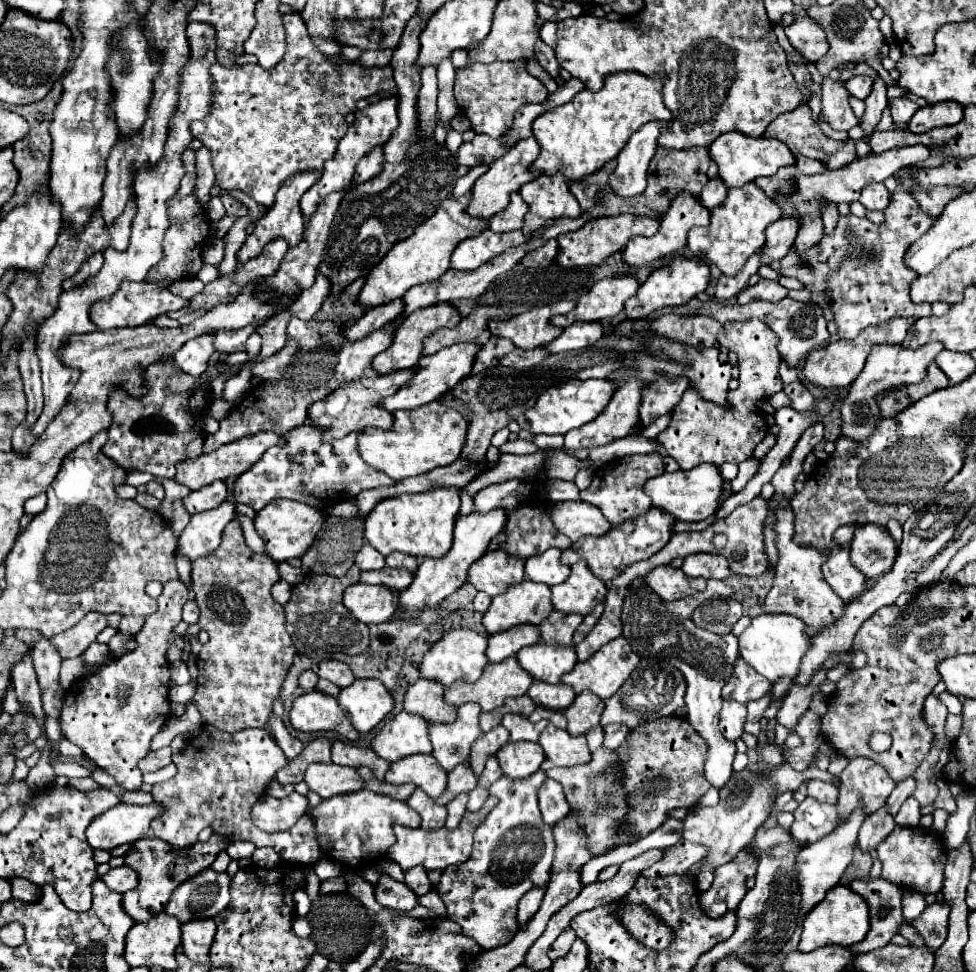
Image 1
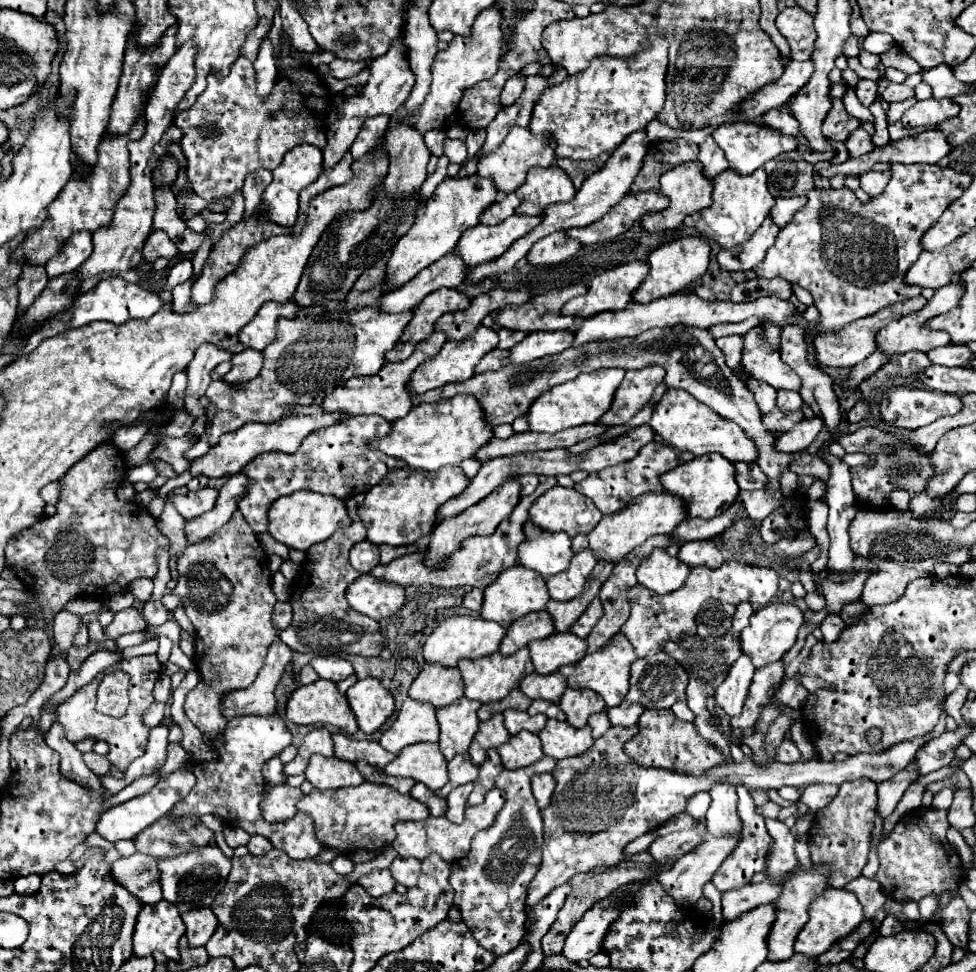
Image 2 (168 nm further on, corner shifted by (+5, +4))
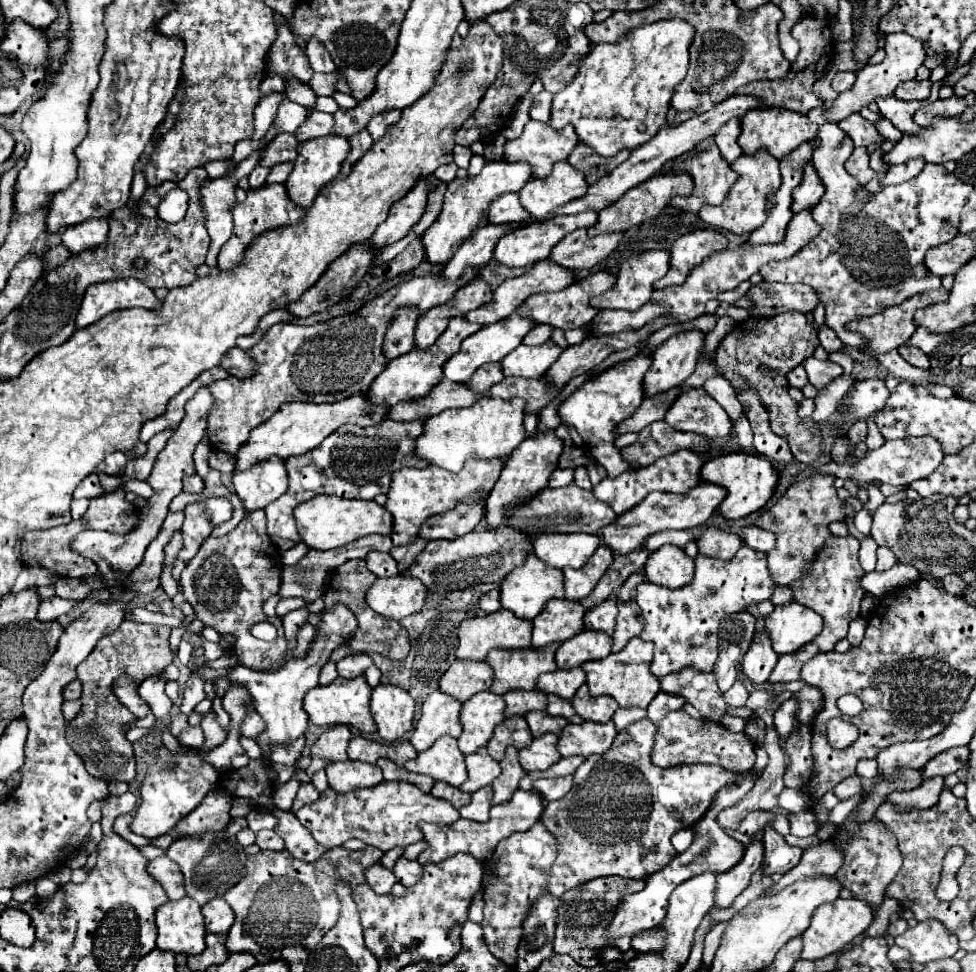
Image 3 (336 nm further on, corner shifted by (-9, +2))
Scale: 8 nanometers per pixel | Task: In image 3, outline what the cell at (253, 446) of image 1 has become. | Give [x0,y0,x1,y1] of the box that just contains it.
[234,393,388,471]

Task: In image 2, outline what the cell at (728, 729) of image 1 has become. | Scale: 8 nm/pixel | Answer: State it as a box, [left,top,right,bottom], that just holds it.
[716,653,756,717]

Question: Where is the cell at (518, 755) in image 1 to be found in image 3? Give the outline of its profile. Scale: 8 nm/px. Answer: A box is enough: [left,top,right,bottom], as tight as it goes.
[520,733,562,771]

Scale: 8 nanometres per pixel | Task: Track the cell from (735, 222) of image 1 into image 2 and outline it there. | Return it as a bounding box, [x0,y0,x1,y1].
[684,167,774,247]

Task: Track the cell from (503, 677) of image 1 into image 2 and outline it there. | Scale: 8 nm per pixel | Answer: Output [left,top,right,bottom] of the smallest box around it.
[458,647,534,703]

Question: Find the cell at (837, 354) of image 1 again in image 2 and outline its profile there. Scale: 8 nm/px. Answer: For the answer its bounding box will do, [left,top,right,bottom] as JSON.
[814,295,926,367]

